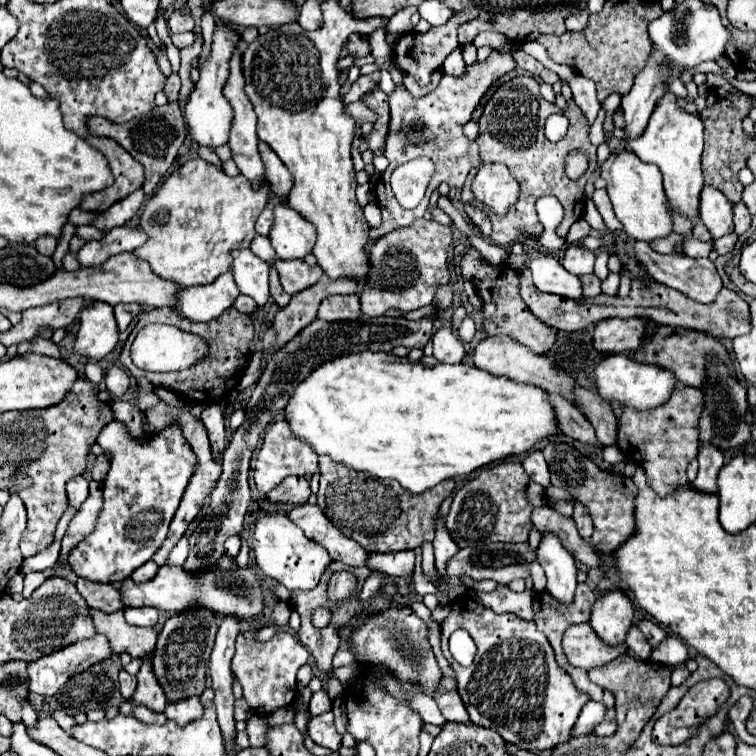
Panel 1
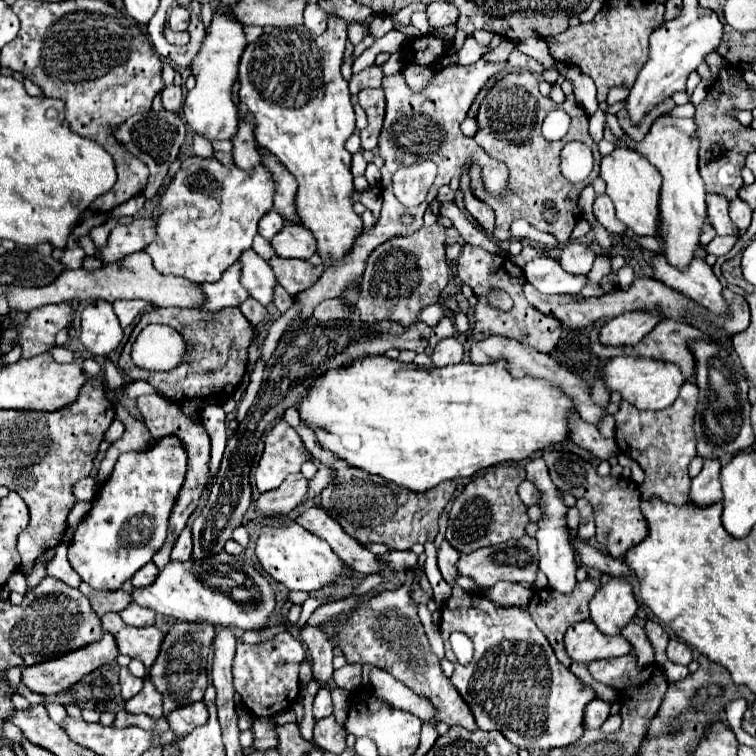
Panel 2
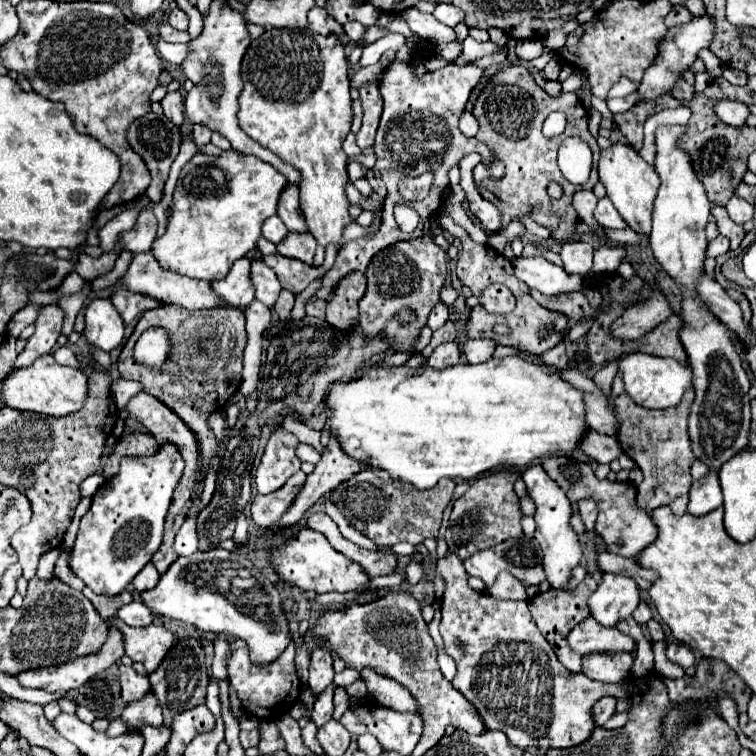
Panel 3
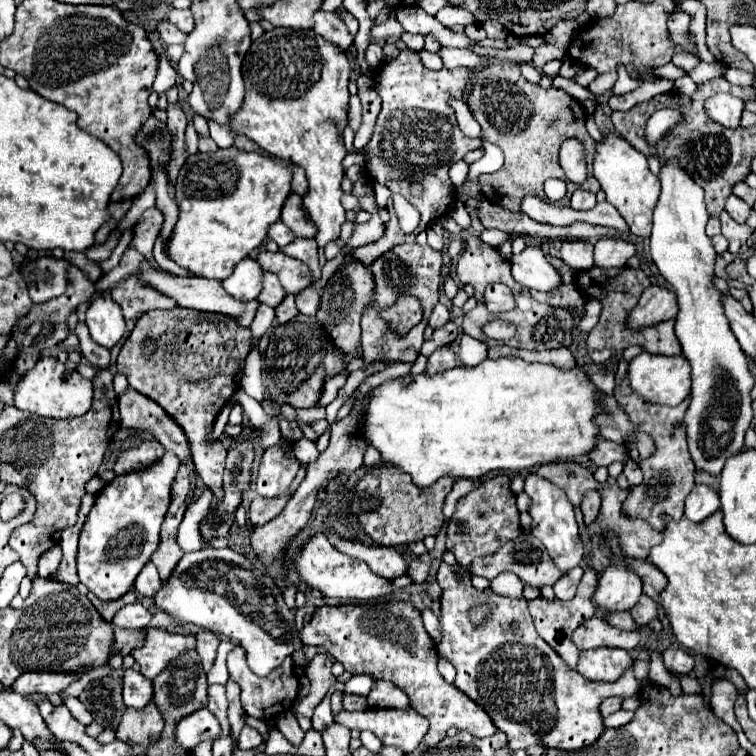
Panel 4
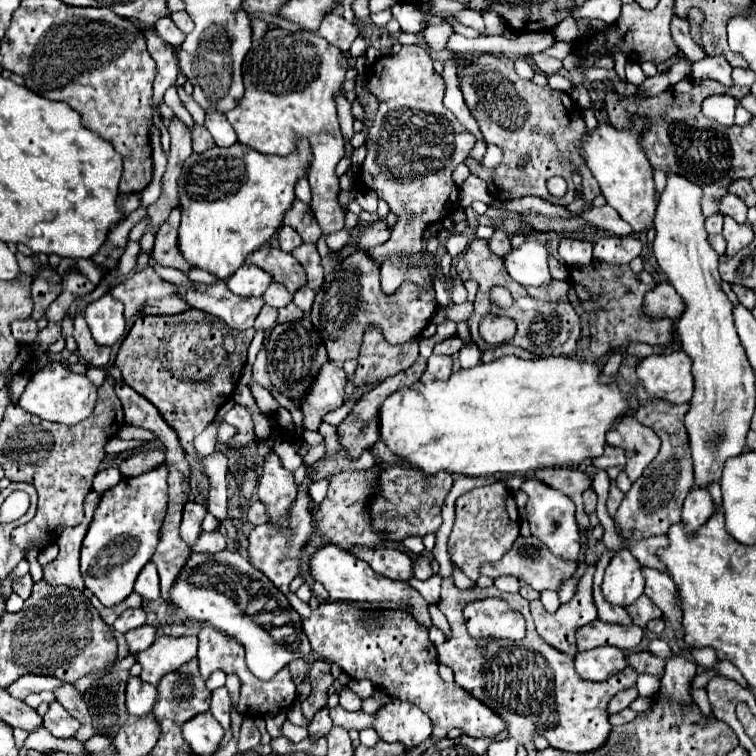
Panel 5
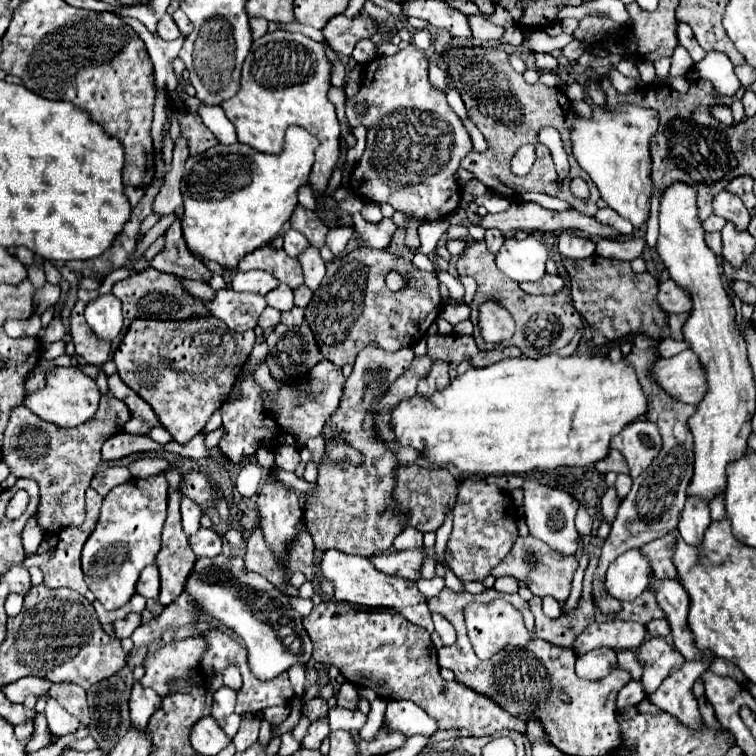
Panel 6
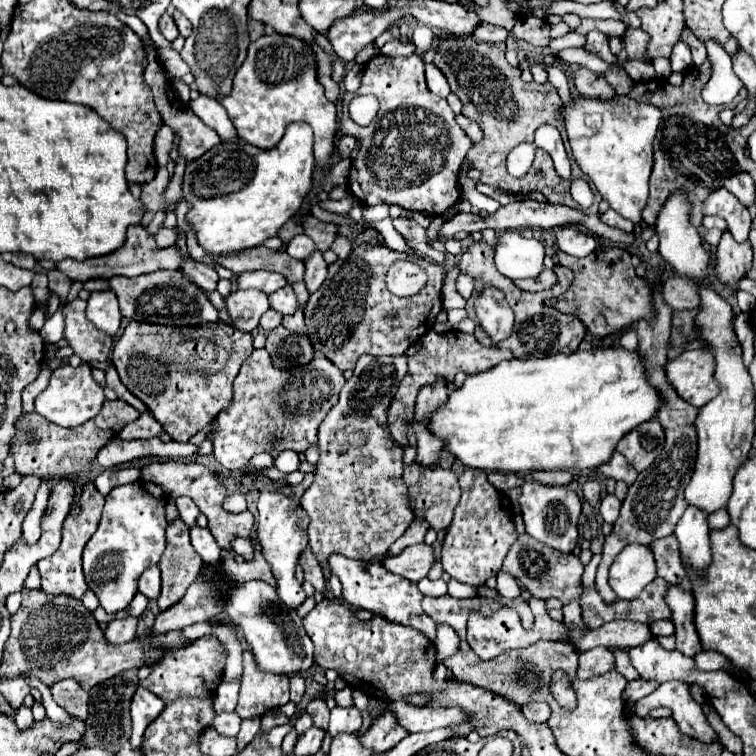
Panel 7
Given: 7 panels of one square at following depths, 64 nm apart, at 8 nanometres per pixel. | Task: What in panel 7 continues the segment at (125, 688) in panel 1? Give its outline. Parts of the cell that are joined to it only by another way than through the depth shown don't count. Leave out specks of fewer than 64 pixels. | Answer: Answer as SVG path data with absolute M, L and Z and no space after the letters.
M138 688L136 696L132 698L132 736L130 736L130 744L132 750L138 750L142 744L142 734L148 728L148 724L152 720L158 718L158 714L164 710L164 702L158 696L152 696L152 692L148 692L146 688Z

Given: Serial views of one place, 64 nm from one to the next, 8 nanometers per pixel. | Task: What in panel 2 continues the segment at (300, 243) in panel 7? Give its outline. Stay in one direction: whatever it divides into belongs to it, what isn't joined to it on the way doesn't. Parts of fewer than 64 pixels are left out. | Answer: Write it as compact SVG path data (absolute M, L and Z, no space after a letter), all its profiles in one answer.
M276 210L268 212L268 216L264 216L264 218L260 220L260 224L258 224L258 232L260 232L260 236L264 236L266 240L272 240L282 228L284 228L284 220L280 220L280 216L278 216Z

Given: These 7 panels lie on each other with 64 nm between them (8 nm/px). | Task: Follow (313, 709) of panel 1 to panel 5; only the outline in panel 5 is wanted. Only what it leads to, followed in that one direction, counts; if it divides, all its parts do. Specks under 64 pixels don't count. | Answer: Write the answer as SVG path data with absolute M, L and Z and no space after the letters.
M322 708L322 710L314 716L314 720L310 722L310 726L308 726L308 738L310 738L312 742L316 742L318 738L326 736L326 734L330 732L330 728L332 728L332 720L330 720L330 716L328 716L328 708Z

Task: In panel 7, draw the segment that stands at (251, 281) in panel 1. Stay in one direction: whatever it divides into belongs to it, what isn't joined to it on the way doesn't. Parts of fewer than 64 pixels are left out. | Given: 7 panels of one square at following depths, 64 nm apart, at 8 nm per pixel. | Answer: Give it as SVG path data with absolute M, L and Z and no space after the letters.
M290 284L284 286L284 288L280 288L280 290L276 290L268 298L270 298L272 308L276 312L280 312L280 314L292 314L292 312L296 312L300 308L300 304L296 300L296 294L294 294L294 290L292 290Z

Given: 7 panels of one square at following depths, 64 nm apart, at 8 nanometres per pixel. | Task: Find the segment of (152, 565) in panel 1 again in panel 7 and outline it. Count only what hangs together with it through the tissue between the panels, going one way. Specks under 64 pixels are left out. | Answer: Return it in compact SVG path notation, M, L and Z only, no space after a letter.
M158 566L144 570L144 574L140 576L140 582L138 582L138 590L144 596L148 596L150 600L158 598L158 594L160 594L160 568Z

